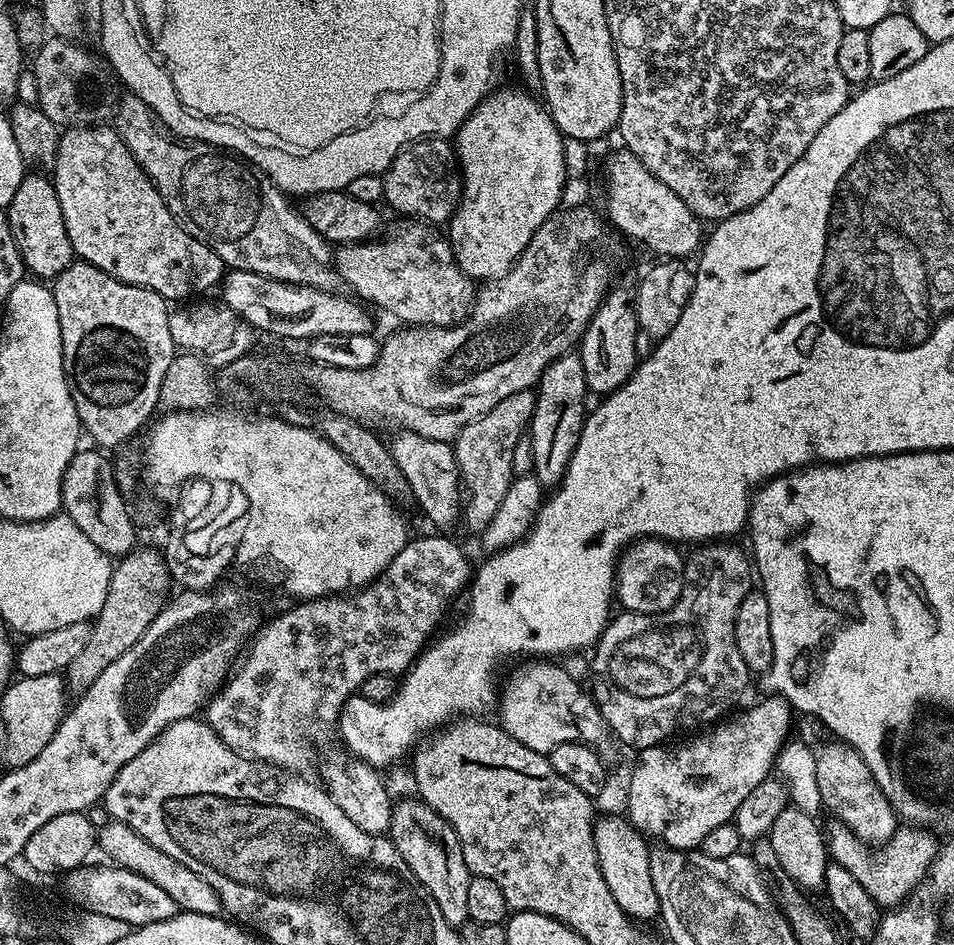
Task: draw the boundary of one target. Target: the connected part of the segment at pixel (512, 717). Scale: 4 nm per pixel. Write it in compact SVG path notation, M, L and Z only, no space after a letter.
M532 662L529 668L524 668L508 685L503 685L498 696L498 724L503 731L508 732L522 746L530 746L530 750L545 754L554 751L566 742L578 742L600 746L604 739L609 739L610 729L604 722L604 715L596 705L595 699L580 689L580 684L564 668L559 668L556 662Z

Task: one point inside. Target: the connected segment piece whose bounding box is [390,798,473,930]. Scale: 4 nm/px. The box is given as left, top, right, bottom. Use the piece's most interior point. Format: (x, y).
(428, 845)

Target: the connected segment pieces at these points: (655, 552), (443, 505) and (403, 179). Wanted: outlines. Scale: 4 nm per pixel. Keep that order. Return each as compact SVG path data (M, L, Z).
M659 538L633 540L616 565L614 596L621 609L630 612L665 612L678 602L684 589L685 557L675 543Z
M397 431L393 436L396 437L390 440L392 457L406 478L411 499L416 499L417 506L428 515L429 522L440 527L437 529L448 530L462 516L462 481L455 447L447 440L422 438L413 432Z
M425 138L401 148L388 171L383 173L383 178L383 203L401 212L401 217L444 226L451 221L460 204L462 173L453 145L447 139Z

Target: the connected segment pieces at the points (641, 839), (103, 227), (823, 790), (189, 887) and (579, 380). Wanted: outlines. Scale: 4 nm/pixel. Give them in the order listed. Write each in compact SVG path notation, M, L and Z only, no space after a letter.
M604 816L592 825L594 830L594 850L598 854L598 866L614 902L633 921L656 920L660 915L658 894L654 894L654 882L650 882L650 844L641 833L632 827L627 819L616 816Z
M93 126L90 128L67 129L58 142L58 158L56 159L56 167L54 169L54 183L56 185L56 193L58 194L58 206L62 206L62 218L66 222L66 234L72 243L73 253L83 263L98 266L98 270L102 270L106 274L110 274L127 284L137 284L143 288L154 290L159 296L163 296L169 302L175 302L175 300L178 300L176 302L191 301L193 298L201 295L199 292L204 292L207 288L214 287L215 284L217 287L221 283L222 277L226 272L226 266L222 262L222 258L218 258L218 254L213 248L206 246L201 240L191 236L176 221L176 215L166 206L162 194L152 185L151 178L142 170L142 166L138 166L134 154L130 154L126 142L122 142L122 138L116 133L115 127Z
M831 742L816 757L818 791L825 809L844 808L842 822L856 839L868 846L879 846L895 834L898 817L884 797L884 789L874 782L866 762L851 746L843 742Z
M109 819L108 824L98 830L98 848L99 851L102 850L109 856L105 857L115 867L125 868L134 874L142 874L142 878L150 878L150 882L162 886L162 890L166 890L166 894L170 894L170 898L174 898L177 909L207 916L221 915L222 905L218 894L214 890L214 886L210 886L210 882L206 882L206 878L202 878L202 874L194 874L194 870L190 870L190 866L182 866L182 862L178 862L178 858L170 858L170 854L158 850L158 846L150 846L150 842L146 842L146 838L142 838L142 834L130 830L130 826Z
M575 351L565 352L540 375L534 388L536 409L530 425L530 439L534 462L532 472L541 486L555 486L566 474L566 466L578 446L580 431L584 425L586 407L584 399L590 396L590 389L579 355Z

